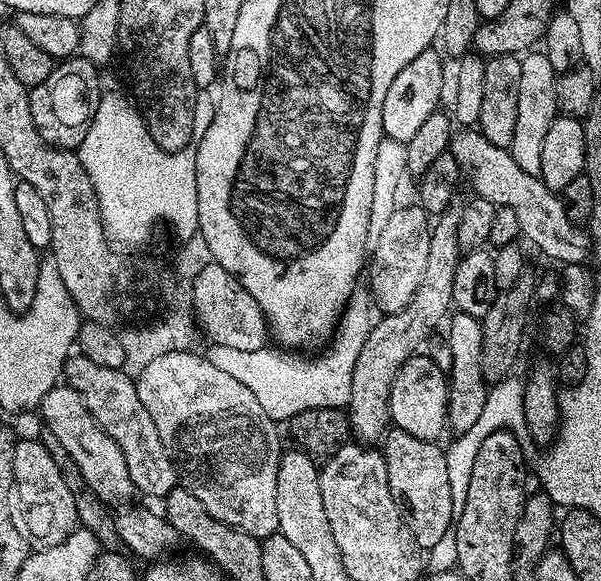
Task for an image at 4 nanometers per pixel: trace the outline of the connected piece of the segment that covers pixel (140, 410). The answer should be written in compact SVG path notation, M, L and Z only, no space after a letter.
M72 355L64 362L62 377L68 387L83 397L99 426L122 447L133 488L148 497L163 499L170 490L177 488L179 472L162 447L154 421L138 396L135 380L125 373L123 368L97 366L84 356Z

